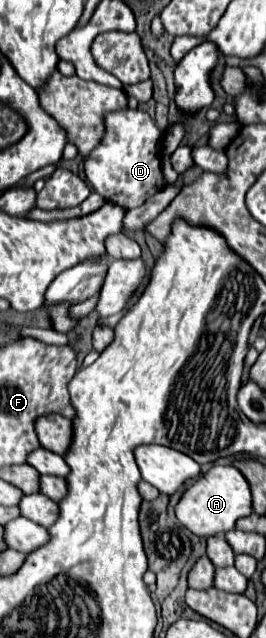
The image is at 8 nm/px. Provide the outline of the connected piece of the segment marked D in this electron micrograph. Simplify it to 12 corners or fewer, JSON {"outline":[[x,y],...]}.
{"outline":[[141,109],[103,115],[85,177],[105,201],[145,203],[161,173],[161,129]]}

